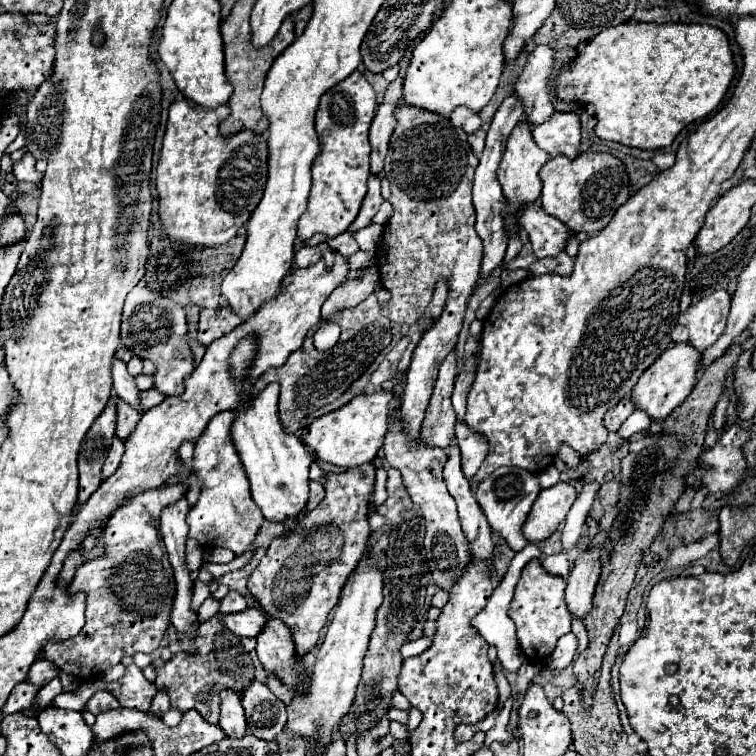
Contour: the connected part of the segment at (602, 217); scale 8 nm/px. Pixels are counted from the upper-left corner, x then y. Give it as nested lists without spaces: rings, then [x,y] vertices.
[[[585,152],[575,160],[569,160],[567,156],[555,156],[543,166],[541,182],[543,210],[559,218],[571,232],[581,232],[585,228],[587,234],[597,234],[611,222],[615,210],[629,198],[627,168],[613,154]]]

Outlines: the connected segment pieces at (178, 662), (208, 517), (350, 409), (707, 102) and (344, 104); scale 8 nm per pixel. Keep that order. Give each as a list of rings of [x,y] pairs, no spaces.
[[[217,616],[209,618],[207,622],[199,624],[197,638],[195,638],[195,654],[175,654],[171,660],[155,660],[153,666],[157,670],[157,688],[167,688],[171,696],[171,704],[179,708],[181,712],[187,712],[195,708],[207,722],[217,724],[219,722],[219,690],[223,686],[231,686],[233,690],[241,692],[247,688],[247,682],[253,678],[253,662],[249,658],[249,652],[243,648],[241,638],[233,636]]]
[[[233,410],[215,414],[211,418],[211,424],[207,424],[207,428],[203,430],[201,438],[195,442],[193,472],[201,482],[201,492],[195,506],[189,508],[187,524],[189,538],[195,538],[203,546],[203,550],[229,548],[235,554],[243,554],[249,550],[251,542],[255,542],[255,536],[265,518],[249,494],[247,476],[243,474],[243,466],[239,466],[235,448],[231,448],[231,418],[235,418]]]
[[[379,390],[373,394],[359,394],[345,406],[323,414],[315,418],[301,434],[301,440],[313,448],[313,452],[329,462],[337,464],[343,468],[355,468],[365,462],[373,462],[377,456],[377,450],[381,448],[387,428],[389,428],[389,418],[391,418],[391,402],[395,400],[395,392],[391,390]]]
[[[625,22],[603,30],[587,42],[571,68],[555,80],[557,96],[595,106],[595,134],[641,150],[667,148],[675,136],[691,122],[709,116],[723,100],[735,76],[735,60],[729,38],[723,30],[709,24],[643,24]]]
[[[359,70],[341,80],[337,86],[321,96],[321,104],[315,116],[315,130],[321,142],[321,150],[313,160],[311,174],[313,186],[309,194],[309,204],[305,214],[299,218],[297,236],[307,242],[315,234],[335,238],[345,232],[357,218],[361,202],[367,192],[369,176],[369,124],[375,116],[377,98],[371,84],[363,78]]]

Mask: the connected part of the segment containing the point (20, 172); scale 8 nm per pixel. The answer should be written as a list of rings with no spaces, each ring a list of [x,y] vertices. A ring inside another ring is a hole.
[[[29,152],[19,162],[13,164],[13,174],[17,180],[27,180],[27,182],[35,182],[35,184],[39,184],[43,178],[39,172],[35,172],[35,158]]]

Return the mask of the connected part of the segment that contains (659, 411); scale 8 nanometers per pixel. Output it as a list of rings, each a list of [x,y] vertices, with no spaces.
[[[677,342],[673,348],[667,348],[655,364],[651,364],[639,382],[635,384],[631,398],[637,408],[643,408],[651,418],[663,420],[667,418],[693,390],[697,382],[697,372],[701,368],[701,352],[693,348],[689,342]]]

